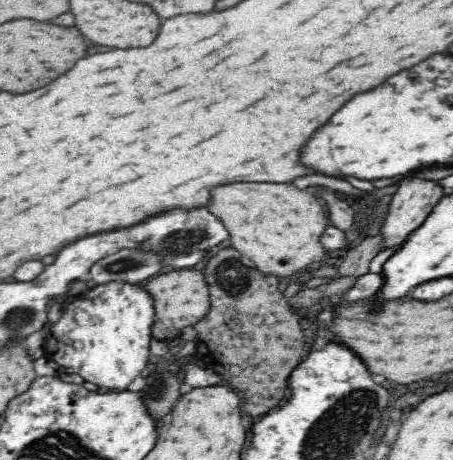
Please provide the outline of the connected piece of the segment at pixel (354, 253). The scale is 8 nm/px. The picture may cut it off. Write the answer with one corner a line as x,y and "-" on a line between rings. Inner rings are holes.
380,233
366,237
359,245
345,254
344,261
338,268
340,277
346,275
361,276
370,272
370,261
384,249
386,236

